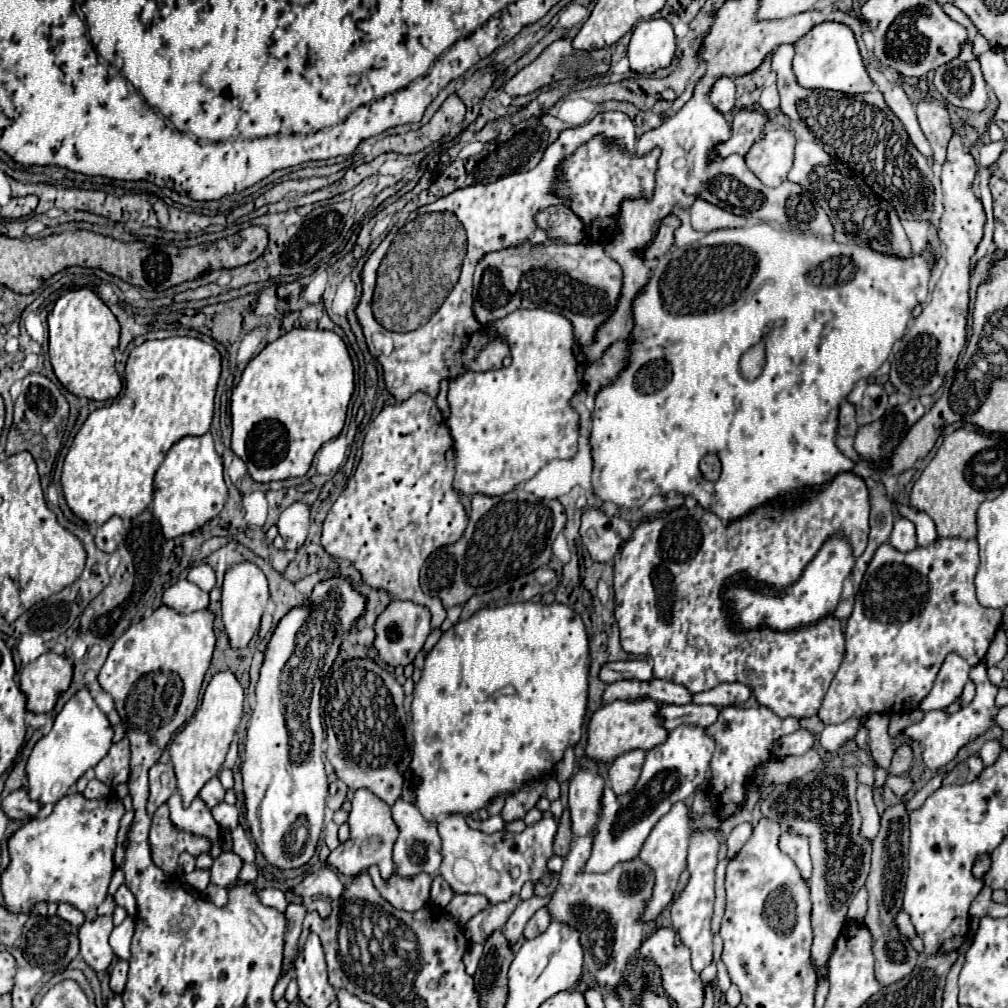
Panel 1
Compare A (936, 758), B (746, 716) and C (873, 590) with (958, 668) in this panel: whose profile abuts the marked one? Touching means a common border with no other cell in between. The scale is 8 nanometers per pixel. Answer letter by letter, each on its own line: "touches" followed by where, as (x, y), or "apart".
A: touches (935, 710)
B: apart
C: touches (939, 670)

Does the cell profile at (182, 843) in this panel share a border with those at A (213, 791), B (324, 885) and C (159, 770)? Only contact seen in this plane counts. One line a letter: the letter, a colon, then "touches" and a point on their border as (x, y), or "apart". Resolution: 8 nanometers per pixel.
A: apart
B: apart
C: touches (158, 807)

